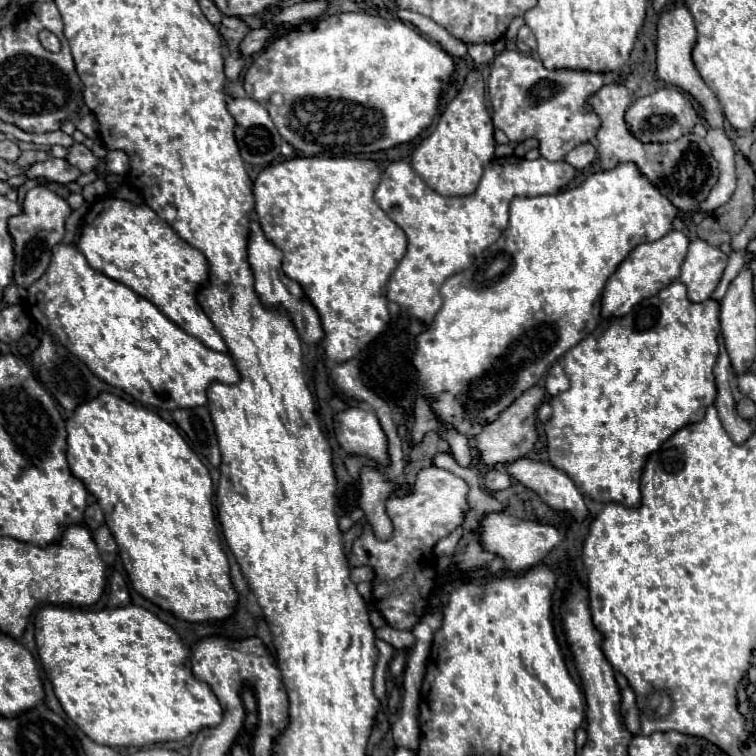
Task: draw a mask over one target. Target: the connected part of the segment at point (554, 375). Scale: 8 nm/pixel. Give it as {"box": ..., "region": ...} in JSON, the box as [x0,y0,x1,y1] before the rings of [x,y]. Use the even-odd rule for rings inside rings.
{"box":[546,364,570,396],"region":[[[554,364],[546,374],[546,390],[548,390],[548,394],[556,396],[556,394],[560,394],[560,392],[564,392],[568,388],[570,388],[570,380],[568,380],[564,368],[560,364]]]}

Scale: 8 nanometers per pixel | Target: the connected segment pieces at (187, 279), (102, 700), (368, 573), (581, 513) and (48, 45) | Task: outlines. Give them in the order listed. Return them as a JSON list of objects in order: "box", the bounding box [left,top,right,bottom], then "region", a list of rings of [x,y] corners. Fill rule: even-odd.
[{"box":[78,198,226,352],"region":[[[122,198],[98,200],[82,222],[78,248],[92,268],[130,286],[208,348],[226,352],[224,340],[196,302],[196,292],[208,280],[204,254],[186,244],[150,206],[132,204]]]},{"box":[34,606,222,746],"region":[[[44,606],[34,618],[34,638],[42,666],[50,672],[54,694],[70,720],[94,742],[104,746],[152,746],[166,740],[182,740],[208,726],[218,726],[222,708],[210,686],[192,674],[190,654],[176,632],[140,606],[114,610],[84,610],[68,606]]]},{"box":[350,566,374,584],"region":[[[362,566],[362,568],[354,568],[354,570],[352,570],[352,574],[350,574],[350,578],[352,578],[352,582],[354,582],[354,584],[370,582],[370,580],[374,578],[374,572],[372,572],[372,568]]]},{"box":[504,458,586,520],"region":[[[516,458],[514,462],[506,462],[504,468],[526,488],[534,490],[550,508],[566,512],[576,520],[582,520],[586,516],[582,494],[566,472],[532,458]]]},{"box":[38,30,60,52],"region":[[[42,30],[42,32],[38,34],[38,38],[40,38],[40,44],[42,44],[46,50],[50,50],[50,52],[60,52],[60,40],[58,40],[52,32]]]}]

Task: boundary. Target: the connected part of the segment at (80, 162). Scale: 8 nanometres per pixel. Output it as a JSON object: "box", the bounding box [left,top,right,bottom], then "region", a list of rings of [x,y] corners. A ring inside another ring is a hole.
{"box":[66,144,98,174],"region":[[[72,144],[72,146],[68,148],[66,160],[68,160],[72,166],[76,166],[80,172],[84,172],[84,174],[92,172],[94,166],[96,166],[96,162],[98,162],[96,156],[94,156],[84,144]]]}

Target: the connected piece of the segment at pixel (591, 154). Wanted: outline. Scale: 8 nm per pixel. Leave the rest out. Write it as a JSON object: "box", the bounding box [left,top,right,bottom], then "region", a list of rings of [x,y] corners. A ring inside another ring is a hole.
{"box":[564,142,598,170],"region":[[[586,142],[586,144],[580,144],[578,148],[574,148],[572,152],[568,152],[564,160],[566,160],[568,164],[572,164],[574,168],[582,170],[582,168],[588,168],[596,158],[598,158],[596,146],[590,144],[590,142]]]}

